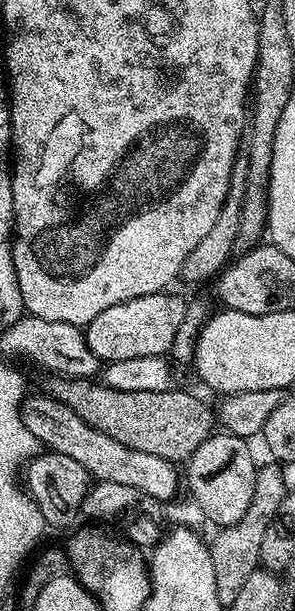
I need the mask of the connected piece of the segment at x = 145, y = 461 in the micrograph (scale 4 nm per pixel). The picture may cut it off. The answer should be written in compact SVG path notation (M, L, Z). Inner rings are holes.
M50 395L44 397L26 396L23 402L25 426L46 450L62 453L89 472L97 481L123 483L123 487L135 487L143 491L154 502L165 503L178 496L177 469L172 461L149 455L144 451L131 450L123 443L116 442L111 435L96 430L83 421L69 406Z

